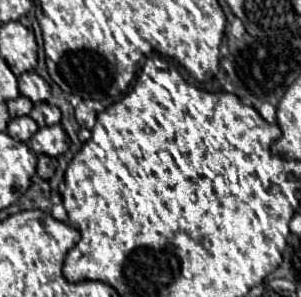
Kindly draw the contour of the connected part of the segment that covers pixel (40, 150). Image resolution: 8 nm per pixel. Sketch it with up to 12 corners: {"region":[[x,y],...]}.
{"region":[[60,124],[44,126],[30,138],[36,154],[60,156],[70,138]]}

